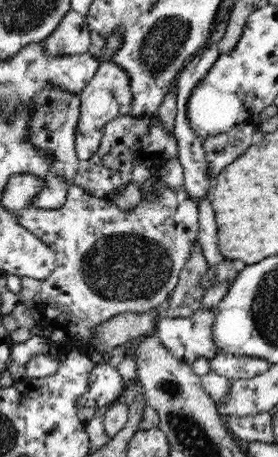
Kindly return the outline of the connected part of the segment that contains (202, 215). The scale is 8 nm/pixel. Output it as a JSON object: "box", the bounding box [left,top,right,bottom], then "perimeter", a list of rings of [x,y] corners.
{"box":[197,199,226,267],"perimeter":[[[208,199],[202,200],[198,204],[199,209],[199,234],[197,241],[200,244],[200,250],[206,258],[208,267],[214,267],[222,263],[226,258],[219,250],[217,225],[214,217],[214,210]]]}

